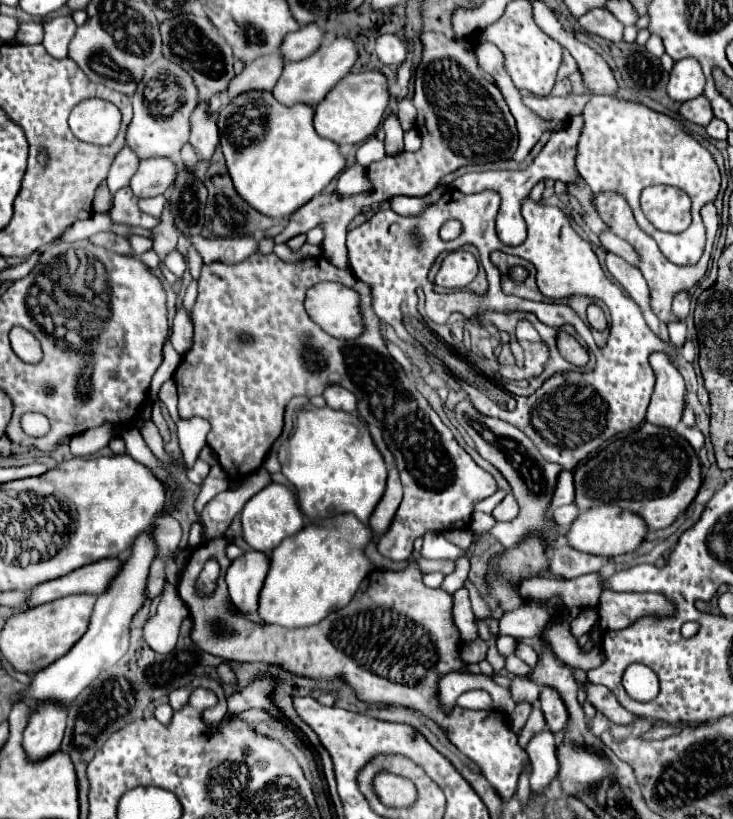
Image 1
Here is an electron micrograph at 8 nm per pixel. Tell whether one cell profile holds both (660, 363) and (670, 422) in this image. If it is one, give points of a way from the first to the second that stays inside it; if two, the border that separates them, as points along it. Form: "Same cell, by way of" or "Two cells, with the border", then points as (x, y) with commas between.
Same cell, by way of (669, 411)

